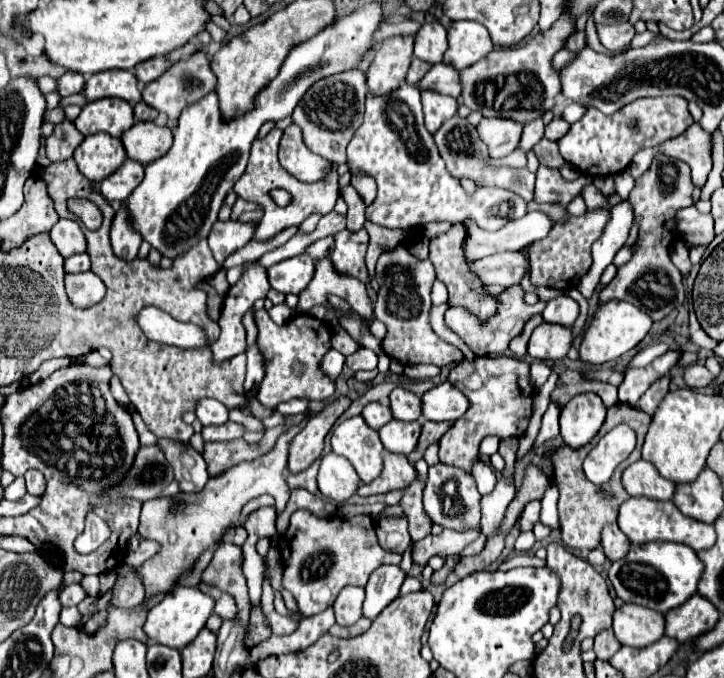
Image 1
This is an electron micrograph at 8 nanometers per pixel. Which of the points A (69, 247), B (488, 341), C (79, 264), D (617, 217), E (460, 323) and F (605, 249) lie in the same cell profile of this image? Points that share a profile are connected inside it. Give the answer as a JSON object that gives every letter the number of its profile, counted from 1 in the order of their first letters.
{"A":1,"B":2,"C":3,"D":4,"E":2,"F":4}

